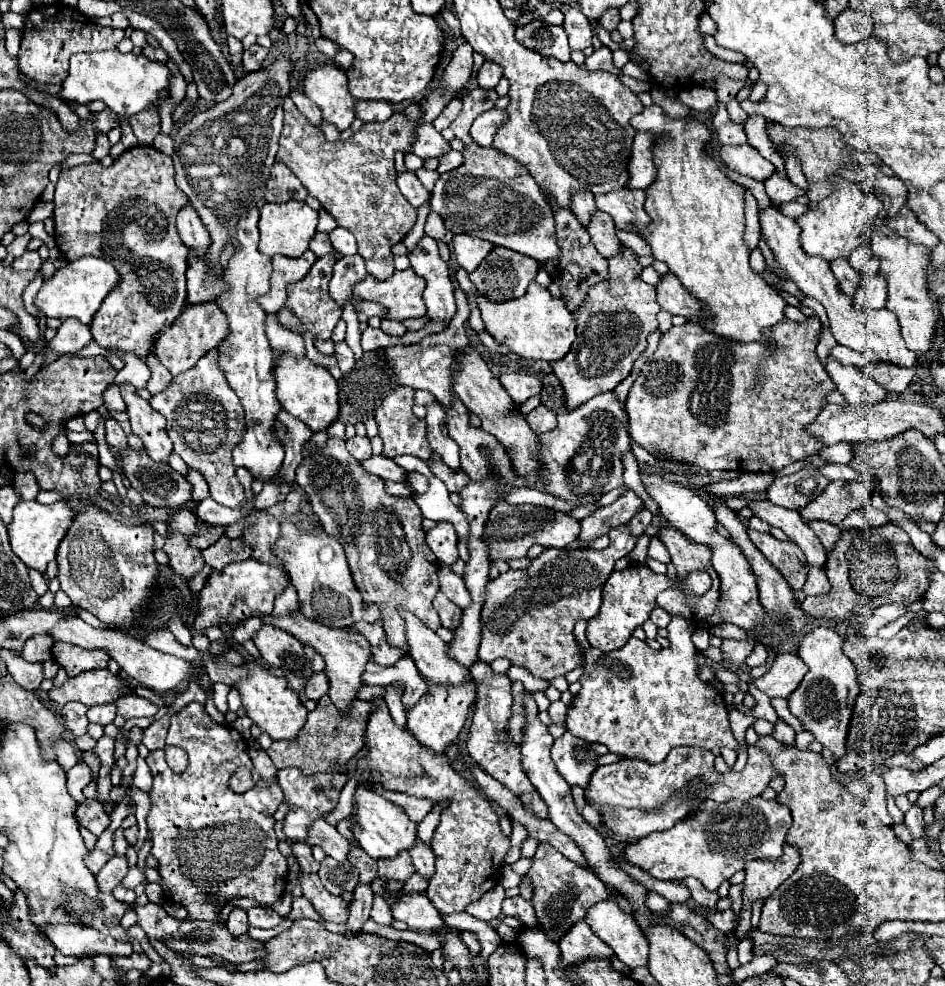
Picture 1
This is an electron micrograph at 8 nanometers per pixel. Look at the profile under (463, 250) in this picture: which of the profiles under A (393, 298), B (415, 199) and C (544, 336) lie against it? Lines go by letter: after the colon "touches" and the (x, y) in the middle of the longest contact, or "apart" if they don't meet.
A: apart
B: apart
C: touches (465, 270)

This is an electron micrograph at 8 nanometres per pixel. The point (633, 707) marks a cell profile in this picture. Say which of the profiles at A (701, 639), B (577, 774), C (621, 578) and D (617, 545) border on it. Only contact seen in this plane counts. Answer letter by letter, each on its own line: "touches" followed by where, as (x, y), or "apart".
A: touches (692, 640)
B: touches (578, 737)
C: touches (611, 650)
D: touches (581, 655)

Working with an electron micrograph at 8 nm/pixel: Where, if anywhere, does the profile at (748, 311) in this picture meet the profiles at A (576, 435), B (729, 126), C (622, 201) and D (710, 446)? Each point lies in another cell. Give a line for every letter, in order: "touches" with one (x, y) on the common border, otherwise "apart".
A: apart
B: touches (711, 129)
C: touches (645, 210)
D: touches (732, 338)

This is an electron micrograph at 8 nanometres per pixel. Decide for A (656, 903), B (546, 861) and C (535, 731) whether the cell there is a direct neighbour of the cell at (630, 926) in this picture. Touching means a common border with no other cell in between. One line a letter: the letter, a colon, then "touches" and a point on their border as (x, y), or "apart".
A: apart
B: touches (595, 904)
C: touches (637, 923)

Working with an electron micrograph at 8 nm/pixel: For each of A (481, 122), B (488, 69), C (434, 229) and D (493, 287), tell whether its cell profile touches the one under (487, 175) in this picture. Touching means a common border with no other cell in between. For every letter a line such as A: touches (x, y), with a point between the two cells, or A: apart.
A: touches (470, 129)
B: touches (486, 87)
C: touches (442, 222)
D: touches (519, 253)

